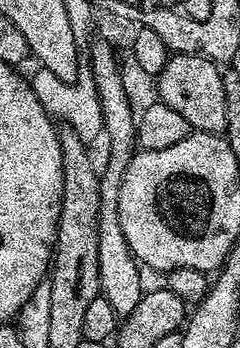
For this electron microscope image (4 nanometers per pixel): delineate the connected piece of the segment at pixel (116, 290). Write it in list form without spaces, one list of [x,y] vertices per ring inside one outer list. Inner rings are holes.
[[[97,40],[92,43],[93,55],[88,55],[87,69],[93,73],[95,88],[99,96],[99,104],[103,112],[103,138],[109,141],[109,155],[105,158],[105,170],[100,171],[99,196],[99,280],[101,281],[100,297],[111,303],[118,316],[130,314],[139,304],[143,293],[141,287],[142,267],[127,244],[127,236],[123,236],[123,228],[119,224],[119,188],[123,188],[123,176],[127,172],[127,164],[131,164],[137,150],[137,119],[131,103],[128,102],[126,89],[123,88],[123,76],[120,74],[118,59],[113,59],[114,47],[110,43]]]

